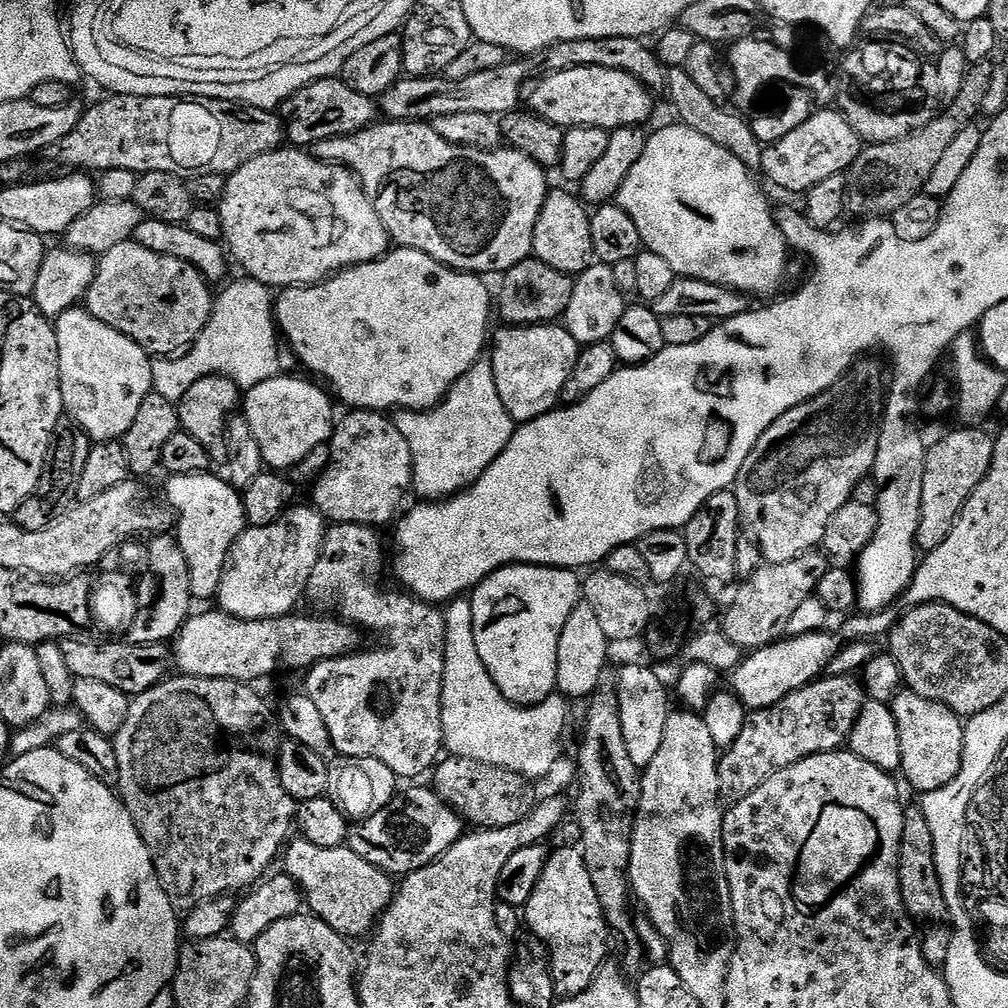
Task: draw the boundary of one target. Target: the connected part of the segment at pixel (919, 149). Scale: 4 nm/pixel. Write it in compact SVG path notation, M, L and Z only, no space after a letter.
M988 62L971 65L958 98L954 98L954 102L947 104L943 111L926 122L926 126L894 142L861 147L858 158L846 173L844 207L847 215L856 216L852 218L888 218L894 210L898 210L898 206L906 206L910 198L921 195L926 186L926 178L930 178L935 164L942 159L942 153L948 149L958 130L973 123L977 119L975 116L981 115L982 98L990 88L993 71L993 65Z

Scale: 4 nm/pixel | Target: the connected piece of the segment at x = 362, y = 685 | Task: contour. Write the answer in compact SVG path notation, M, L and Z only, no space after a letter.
M332 524L324 533L324 545L320 551L318 566L314 566L314 574L308 583L306 596L309 601L311 599L317 600L318 603L325 604L328 608L337 608L340 611L337 612L339 619L347 620L349 624L357 625L369 633L371 633L370 631L377 632L384 639L384 645L381 648L374 649L373 652L361 650L355 652L353 656L343 656L337 660L327 660L321 664L315 664L313 668L307 669L308 688L306 688L306 695L310 698L310 702L314 702L314 706L318 706L318 710L326 722L326 730L330 730L333 749L339 755L357 756L358 758L378 758L378 762L386 762L386 766L390 766L390 770L394 770L394 774L398 778L420 776L423 772L428 774L435 769L438 761L441 759L442 749L444 748L442 682L444 681L444 667L446 666L446 622L444 621L443 611L437 605L430 604L426 600L417 600L415 596L404 590L399 590L400 592L387 592L384 589L384 564L386 568L384 540L376 532L379 531L367 524Z

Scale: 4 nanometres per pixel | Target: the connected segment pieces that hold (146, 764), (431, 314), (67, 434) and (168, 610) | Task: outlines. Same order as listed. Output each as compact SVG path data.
M173 675L171 678L161 680L159 684L155 684L153 688L132 700L130 710L126 714L126 722L122 730L114 737L118 754L118 774L120 775L118 785L120 803L130 814L142 842L146 842L146 850L150 850L154 870L158 874L158 882L162 890L166 890L166 898L170 898L177 913L193 912L195 908L209 904L211 900L231 897L233 895L231 892L241 891L240 893L243 893L261 883L269 871L267 870L268 863L275 856L277 859L278 853L289 843L293 835L291 832L294 832L298 801L290 794L286 794L282 786L282 778L276 769L276 757L282 743L282 736L278 731L278 720L273 709L272 712L268 709L267 702L254 689L252 684L243 684L237 680Z
M397 247L370 264L356 264L352 268L345 268L344 271L328 277L321 284L310 284L306 288L283 289L274 300L276 326L286 343L296 352L297 361L302 365L302 368L305 368L303 371L305 373L313 372L313 374L308 374L327 385L334 393L335 399L339 403L341 400L342 403L348 404L344 406L349 409L385 414L402 408L408 408L411 412L423 412L435 408L444 399L445 394L456 385L458 378L462 378L462 374L466 374L466 370L470 370L470 366L477 364L485 355L486 345L490 340L488 319L494 316L494 296L493 293L492 296L488 293L487 286L480 280L483 279L479 275L470 272L457 272L456 269L439 264L434 258L413 248Z
M65 418L54 426L52 441L46 454L46 462L42 466L42 478L36 487L36 493L14 513L14 522L22 530L42 530L42 526L50 526L50 522L66 508L72 507L76 500L78 481L82 479L82 470L86 467L86 458L90 454L93 441L82 431L75 420Z
M156 534L152 538L144 552L144 564L156 583L156 597L153 598L144 619L143 616L136 617L127 629L127 639L134 644L163 644L171 641L191 615L194 606L190 590L190 570L175 535Z

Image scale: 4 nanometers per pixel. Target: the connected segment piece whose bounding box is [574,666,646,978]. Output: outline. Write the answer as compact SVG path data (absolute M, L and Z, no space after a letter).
M609 666L602 670L598 686L587 697L588 721L580 736L580 753L576 764L580 767L580 789L574 800L574 816L580 827L578 847L584 853L586 870L594 881L598 902L602 902L604 920L613 933L630 940L624 948L622 968L629 977L639 977L646 964L644 948L636 939L636 926L632 916L634 900L630 895L628 863L632 849L632 825L636 822L636 807L640 804L641 769L634 766L622 738L622 722L618 710L618 672Z

